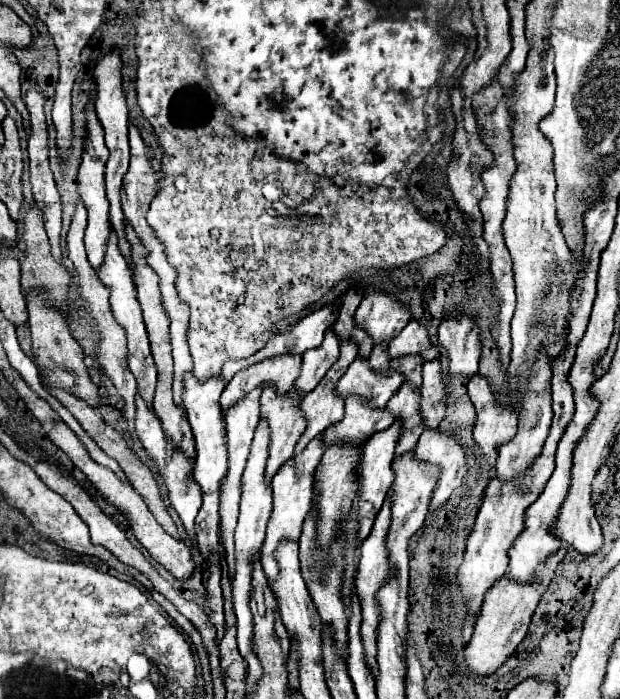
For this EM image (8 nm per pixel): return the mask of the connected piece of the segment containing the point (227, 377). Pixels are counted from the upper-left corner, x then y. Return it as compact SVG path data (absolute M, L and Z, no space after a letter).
M330 306L312 312L310 316L306 316L304 320L300 320L296 326L288 328L284 334L278 334L270 340L270 344L266 344L266 348L262 348L262 352L256 352L254 356L246 358L246 360L230 360L224 364L222 368L222 380L224 384L228 384L236 372L246 370L258 362L264 360L272 360L284 354L292 354L292 356L302 356L306 350L318 348L318 344L322 344L324 332L326 328L330 328L330 316L334 316L330 312Z

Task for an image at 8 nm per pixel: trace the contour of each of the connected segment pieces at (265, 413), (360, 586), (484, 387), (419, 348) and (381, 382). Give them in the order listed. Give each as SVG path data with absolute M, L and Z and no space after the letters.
M268 386L260 396L260 416L270 428L270 448L266 462L266 484L270 486L274 474L292 458L294 444L302 434L306 420L302 420L300 402L294 406L286 396L276 396L274 388Z
M386 504L376 516L376 522L372 526L370 536L362 542L362 556L360 556L360 566L356 574L356 590L362 600L362 638L366 642L366 656L370 656L370 668L374 668L374 628L378 626L378 610L374 608L374 592L378 590L378 584L382 584L382 576L386 576L386 548L382 548L384 538L386 538L386 528L390 526L390 508Z
M474 376L468 382L468 396L476 408L478 420L474 426L474 442L480 446L490 478L496 476L496 460L498 460L498 446L506 444L516 434L518 418L512 410L498 406L492 390L482 376Z
M412 320L394 340L390 340L388 354L392 360L402 358L402 356L410 356L410 354L420 354L424 362L430 362L430 360L438 358L438 348L434 348L430 344L426 328Z
M354 360L346 374L336 386L336 396L346 400L348 396L358 396L370 408L386 408L388 400L402 386L402 376L374 376L366 368L366 360Z

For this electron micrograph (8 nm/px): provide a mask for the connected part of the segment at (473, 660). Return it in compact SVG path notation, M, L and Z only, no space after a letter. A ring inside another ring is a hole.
M562 546L550 558L550 564L546 564L546 572L542 572L542 580L544 580L542 584L510 584L510 580L506 580L506 576L502 576L502 580L498 584L494 584L492 592L486 594L486 600L482 604L482 610L480 610L480 616L478 616L478 622L474 628L474 636L464 650L464 662L468 664L468 668L474 674L490 676L502 664L506 664L508 658L512 658L518 644L524 640L524 636L528 632L528 624L530 624L530 618L536 610L536 604L538 604L540 596L544 594L546 586L550 584L550 578L556 570L556 564L564 558L566 550L568 550L568 546Z

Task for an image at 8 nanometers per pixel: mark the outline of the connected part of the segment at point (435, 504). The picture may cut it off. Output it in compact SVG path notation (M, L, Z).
M424 430L414 448L414 460L440 468L440 478L436 482L428 508L428 514L432 514L442 508L450 494L462 484L462 478L466 476L464 450L452 436L446 436L438 430Z

